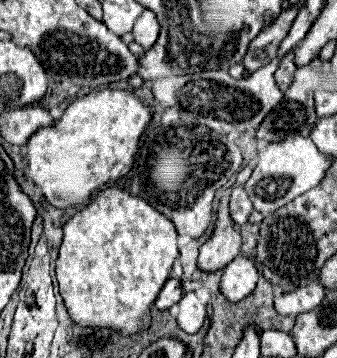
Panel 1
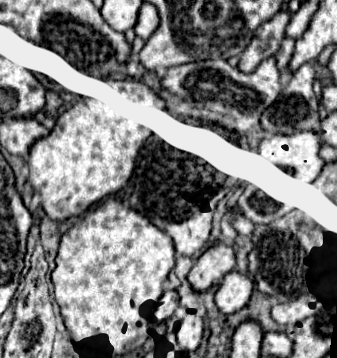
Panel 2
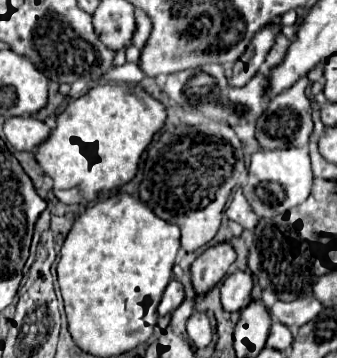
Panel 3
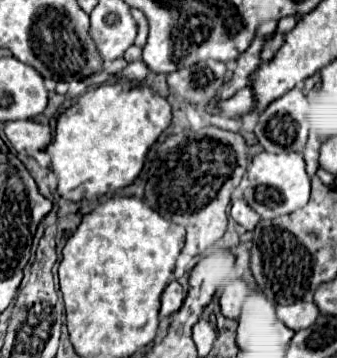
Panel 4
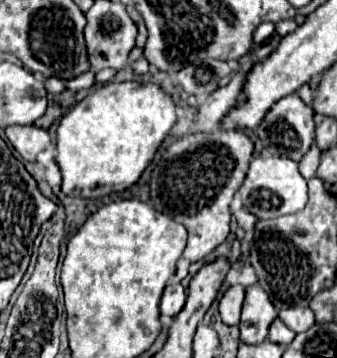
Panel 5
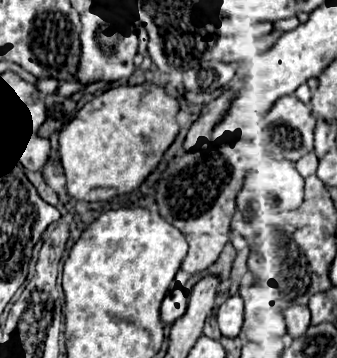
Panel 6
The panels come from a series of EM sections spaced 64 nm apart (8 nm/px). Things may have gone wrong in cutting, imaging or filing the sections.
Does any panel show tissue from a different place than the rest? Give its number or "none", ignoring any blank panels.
none

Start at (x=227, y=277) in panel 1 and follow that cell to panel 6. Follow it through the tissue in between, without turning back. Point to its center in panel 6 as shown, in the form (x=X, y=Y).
(x=231, y=316)

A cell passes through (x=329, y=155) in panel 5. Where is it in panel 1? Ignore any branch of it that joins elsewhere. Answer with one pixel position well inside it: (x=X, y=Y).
(x=334, y=136)

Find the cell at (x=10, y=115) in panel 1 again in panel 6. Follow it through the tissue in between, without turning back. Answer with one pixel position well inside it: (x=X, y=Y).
(x=32, y=152)

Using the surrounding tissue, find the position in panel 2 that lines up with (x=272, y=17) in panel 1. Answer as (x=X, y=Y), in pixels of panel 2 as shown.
(x=275, y=12)

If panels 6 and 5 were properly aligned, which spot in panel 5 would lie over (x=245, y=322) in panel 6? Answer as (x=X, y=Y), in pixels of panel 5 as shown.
(x=245, y=317)

